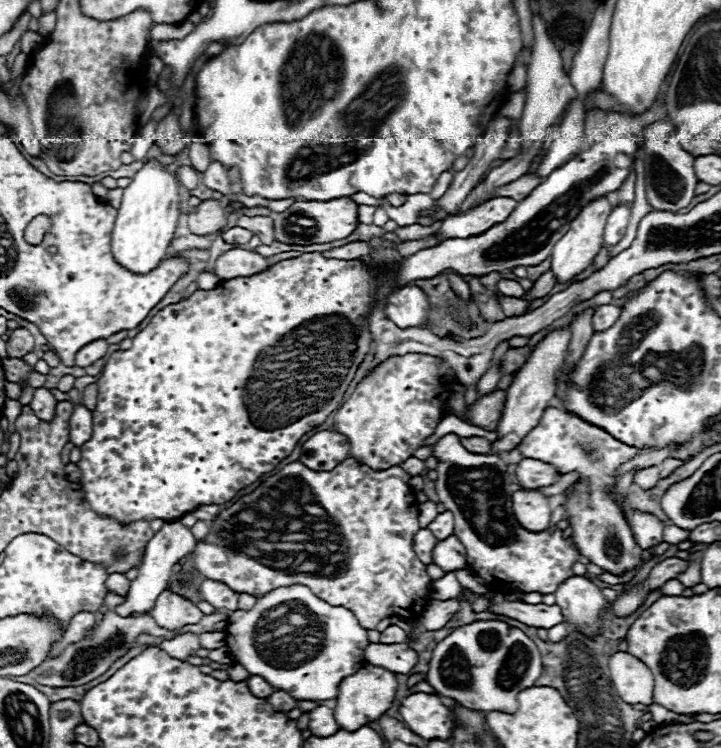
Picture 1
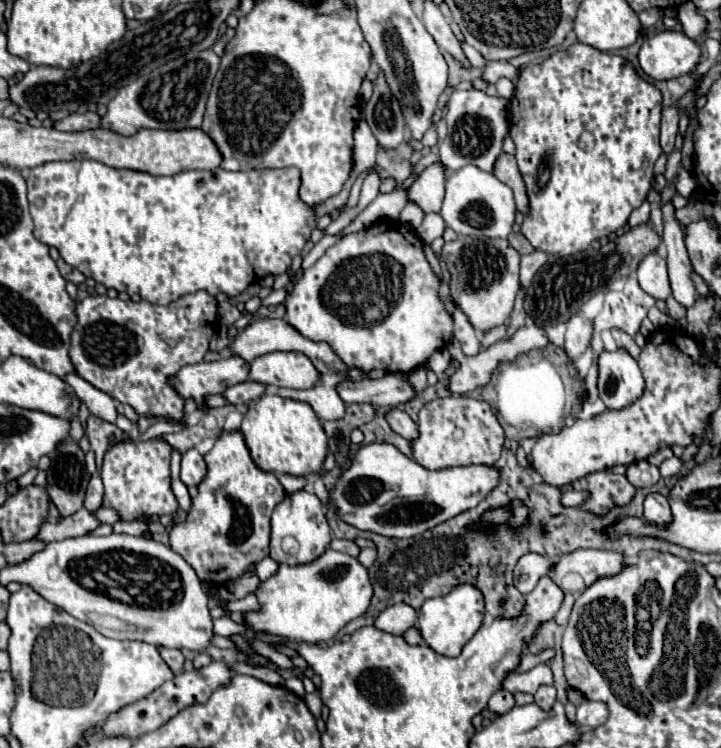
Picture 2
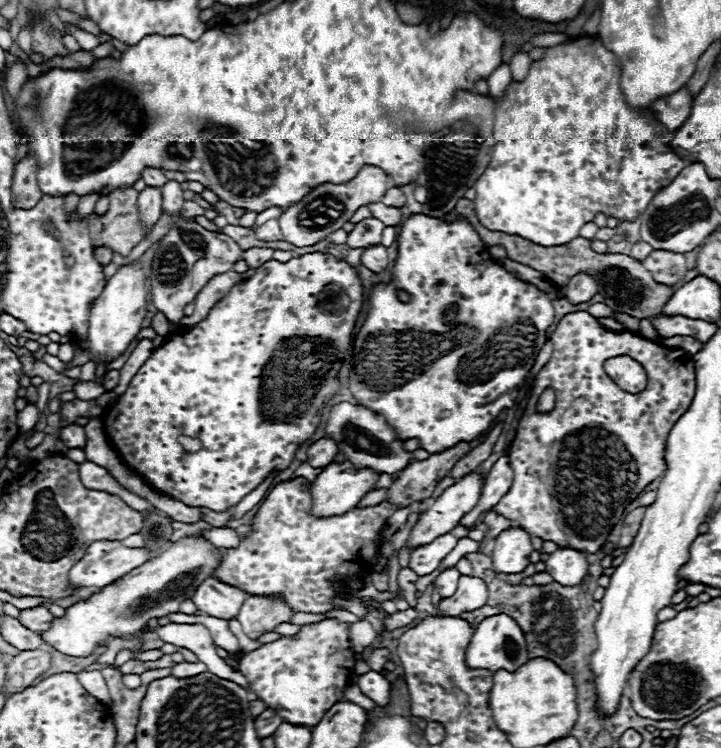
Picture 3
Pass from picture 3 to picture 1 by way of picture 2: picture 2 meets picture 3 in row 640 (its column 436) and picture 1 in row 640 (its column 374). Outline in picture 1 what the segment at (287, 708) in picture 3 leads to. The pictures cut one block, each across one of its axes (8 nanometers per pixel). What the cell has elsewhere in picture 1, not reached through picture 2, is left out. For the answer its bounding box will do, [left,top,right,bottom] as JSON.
[226,586,370,700]

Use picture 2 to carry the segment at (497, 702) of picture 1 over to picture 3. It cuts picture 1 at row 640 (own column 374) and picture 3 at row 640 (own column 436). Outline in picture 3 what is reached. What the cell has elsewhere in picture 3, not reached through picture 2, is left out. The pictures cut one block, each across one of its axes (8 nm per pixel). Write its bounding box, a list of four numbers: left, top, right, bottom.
[466,614,526,672]

